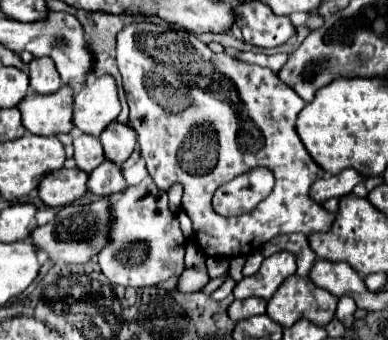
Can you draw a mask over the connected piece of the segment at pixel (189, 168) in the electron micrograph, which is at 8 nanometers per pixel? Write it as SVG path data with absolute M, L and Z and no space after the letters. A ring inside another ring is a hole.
M148 22L124 28L118 36L116 50L130 106L130 126L138 134L140 154L146 160L148 174L160 190L170 190L174 184L184 186L182 210L190 216L198 248L206 256L246 256L280 234L302 232L310 236L332 228L336 214L310 198L310 188L324 176L324 170L308 156L294 128L304 100L276 72L240 62L228 54L214 54L196 34ZM172 90L188 98L186 110L176 108ZM198 92L204 92L206 98L194 98ZM196 116L210 116L214 128L210 142L216 144L216 160L210 152L200 154L194 146L200 138L196 126L200 122ZM256 166L266 166L274 172L272 193L251 212L238 218L216 214L210 202L214 190Z

